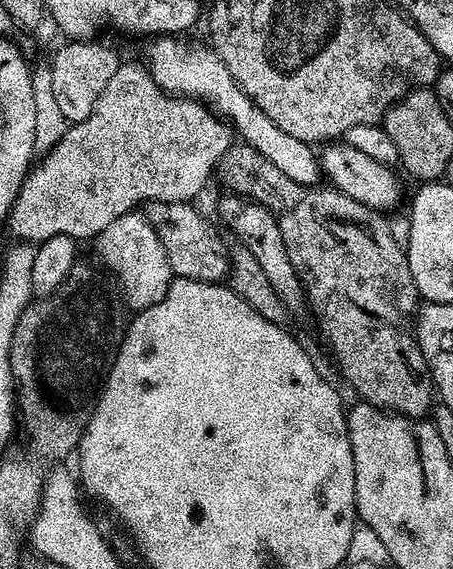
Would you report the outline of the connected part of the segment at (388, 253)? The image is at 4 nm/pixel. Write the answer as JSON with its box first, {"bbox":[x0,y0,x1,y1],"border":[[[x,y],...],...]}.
{"bbox":[279,187,435,417],"border":[[[324,187],[306,191],[304,198],[299,202],[299,206],[295,206],[290,212],[282,212],[279,216],[283,246],[287,246],[287,258],[291,258],[291,266],[295,266],[295,270],[299,274],[308,307],[311,312],[313,308],[313,316],[317,319],[317,328],[325,335],[325,340],[329,343],[329,352],[333,355],[338,370],[345,375],[346,382],[361,395],[358,397],[364,403],[373,404],[376,408],[384,408],[386,412],[397,412],[401,416],[428,417],[435,404],[435,385],[414,332],[415,313],[419,308],[419,297],[415,282],[411,278],[411,266],[406,249],[401,248],[399,242],[395,242],[395,238],[391,238],[389,220],[386,217],[381,217],[384,215],[378,209],[368,208],[363,202],[355,202],[355,198],[344,196],[342,192],[338,192],[332,187]]]}

